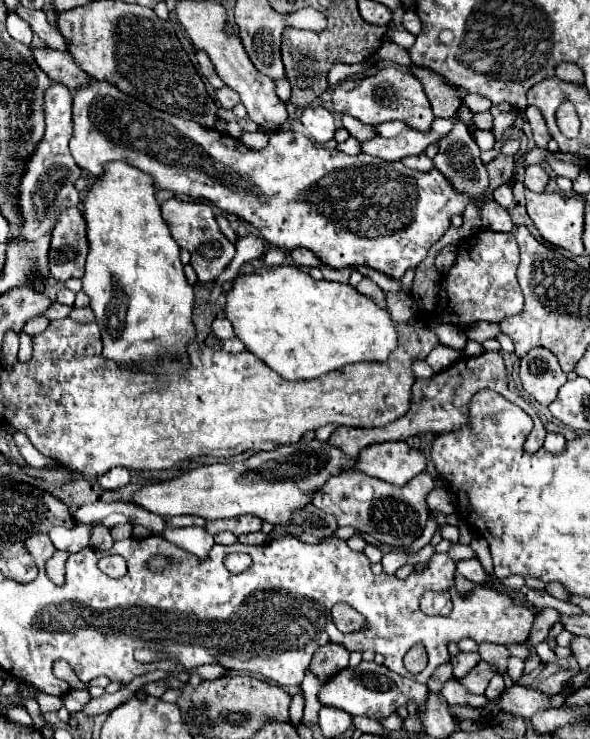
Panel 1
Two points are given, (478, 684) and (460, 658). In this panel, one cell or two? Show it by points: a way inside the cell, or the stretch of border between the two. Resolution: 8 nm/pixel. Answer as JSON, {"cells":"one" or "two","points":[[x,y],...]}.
{"cells":"two","points":[[459,680],[463,680],[466,676],[468,676],[468,674],[471,672],[471,669],[474,669],[479,664],[479,661],[482,660]]}

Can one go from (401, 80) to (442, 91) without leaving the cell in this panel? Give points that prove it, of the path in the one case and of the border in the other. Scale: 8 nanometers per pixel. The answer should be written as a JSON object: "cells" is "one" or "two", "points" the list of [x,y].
{"cells":"two","points":[[408,70],[423,85],[436,118]]}

